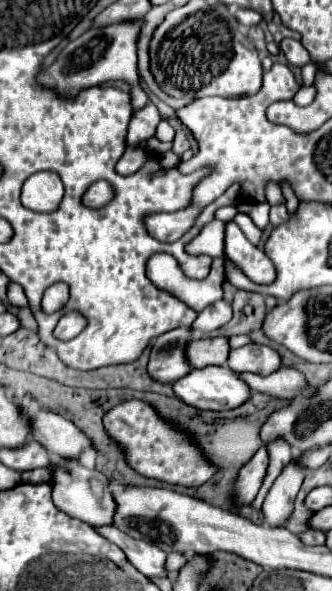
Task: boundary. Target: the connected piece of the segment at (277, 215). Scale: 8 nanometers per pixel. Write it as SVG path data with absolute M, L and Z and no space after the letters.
M272 206L270 208L270 224L272 226L280 226L288 222L288 212L286 212L286 206Z

